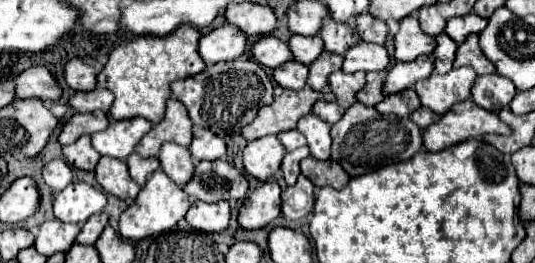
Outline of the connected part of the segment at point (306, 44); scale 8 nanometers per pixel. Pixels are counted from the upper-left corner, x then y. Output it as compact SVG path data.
M292 36L288 42L294 60L310 66L310 62L314 62L318 58L318 54L324 52L324 44L320 36Z

